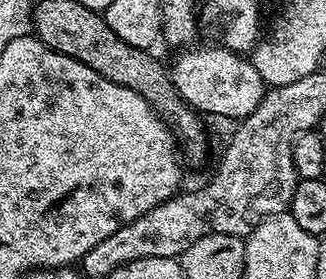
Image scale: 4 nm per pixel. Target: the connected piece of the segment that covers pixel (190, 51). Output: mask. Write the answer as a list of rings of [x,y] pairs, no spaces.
[[[189,46],[178,51],[177,61],[171,64],[173,85],[177,93],[198,114],[204,114],[206,117],[222,116],[225,120],[233,120],[232,122],[246,120],[255,110],[255,106],[259,106],[267,91],[267,85],[259,70],[255,70],[252,59],[224,46],[197,47]]]

